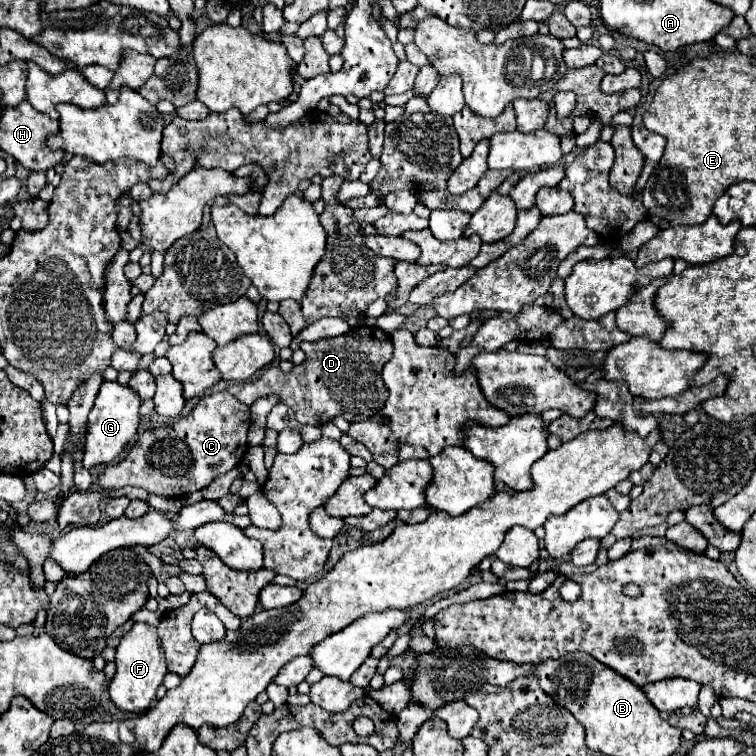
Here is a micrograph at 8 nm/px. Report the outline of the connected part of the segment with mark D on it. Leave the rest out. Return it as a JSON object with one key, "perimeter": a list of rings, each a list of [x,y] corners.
{"perimeter":[[[362,326],[342,336],[302,342],[300,348],[306,354],[306,360],[290,372],[270,366],[256,380],[238,386],[234,384],[228,390],[248,406],[260,396],[276,394],[280,396],[280,402],[296,412],[298,422],[312,426],[322,426],[334,416],[344,416],[348,422],[364,422],[384,408],[388,388],[382,380],[382,366],[392,358],[392,340],[384,330]]]}

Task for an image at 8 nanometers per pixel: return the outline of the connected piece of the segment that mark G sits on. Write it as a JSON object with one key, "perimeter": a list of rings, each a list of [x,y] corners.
{"perimeter":[[[108,380],[102,382],[94,408],[90,410],[90,416],[88,416],[88,436],[86,436],[86,450],[84,450],[84,460],[82,460],[84,468],[90,470],[94,466],[108,466],[124,452],[128,442],[138,432],[140,402],[142,402],[140,396],[136,396],[132,388],[122,386],[118,382],[108,382]]]}

